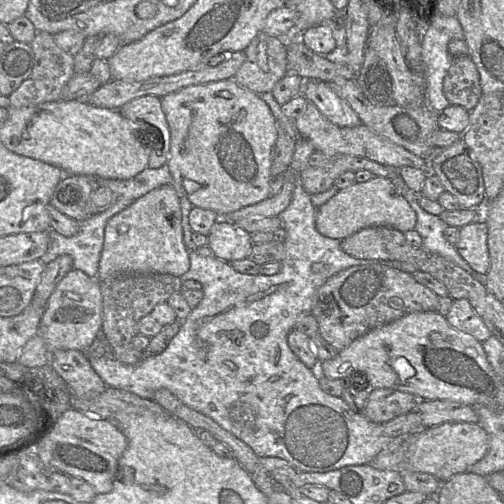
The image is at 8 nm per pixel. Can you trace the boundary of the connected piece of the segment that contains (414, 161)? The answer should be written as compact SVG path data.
M309 101L304 113L294 120L294 126L299 137L308 139L313 144L315 151L326 155L347 154L365 157L394 169L409 166L430 172L429 159L421 158L409 152L402 146L376 134L362 123L354 127L339 127L325 118L318 108Z

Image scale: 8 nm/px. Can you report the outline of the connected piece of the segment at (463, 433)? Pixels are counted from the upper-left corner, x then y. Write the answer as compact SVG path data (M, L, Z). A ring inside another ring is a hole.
M446 422L430 428L422 428L413 438L403 468L433 475L441 482L453 475L467 472L489 450L489 435L478 423Z

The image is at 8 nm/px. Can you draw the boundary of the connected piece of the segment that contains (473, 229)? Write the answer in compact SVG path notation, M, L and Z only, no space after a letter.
M482 213L478 221L459 228L459 237L454 245L469 266L482 275L486 275L490 269L487 240L488 227Z

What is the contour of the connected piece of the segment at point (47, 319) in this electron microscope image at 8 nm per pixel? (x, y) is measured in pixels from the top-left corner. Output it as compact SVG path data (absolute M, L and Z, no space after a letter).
M73 269L58 283L48 299L38 331L49 351L86 351L93 343L102 325L102 295L99 282L83 271Z

